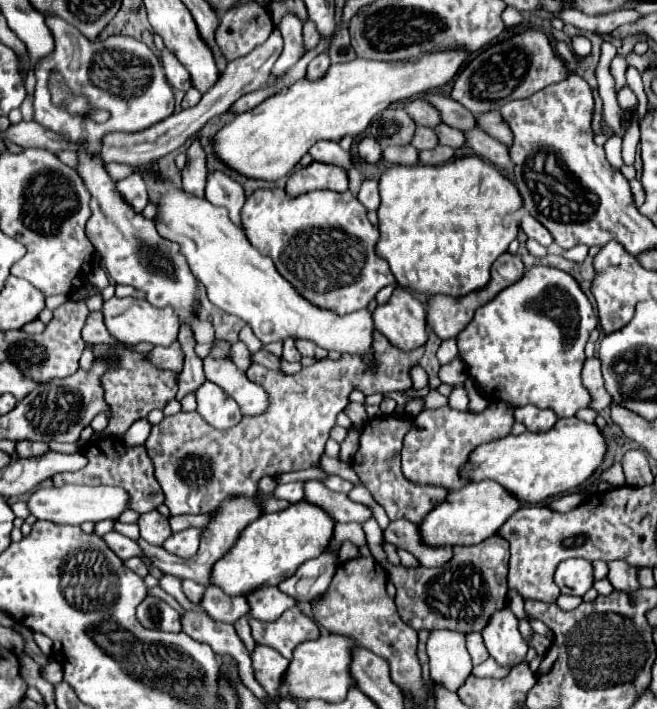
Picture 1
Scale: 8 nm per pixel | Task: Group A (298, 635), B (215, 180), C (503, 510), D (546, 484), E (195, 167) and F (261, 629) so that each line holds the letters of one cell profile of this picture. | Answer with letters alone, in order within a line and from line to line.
A F
B
C
D
E

